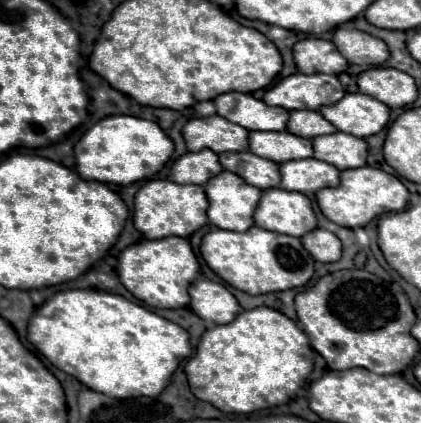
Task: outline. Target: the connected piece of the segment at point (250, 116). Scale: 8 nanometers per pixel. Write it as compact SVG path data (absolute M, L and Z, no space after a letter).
M227 92L213 100L217 114L247 130L285 130L289 112L279 106L267 106L251 93Z

